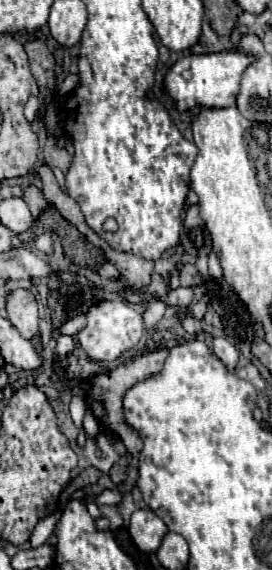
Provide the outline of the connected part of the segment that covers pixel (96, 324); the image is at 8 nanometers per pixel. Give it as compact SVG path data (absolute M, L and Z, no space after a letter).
M100 303L88 309L88 325L76 335L80 347L94 361L116 361L124 351L136 347L142 337L142 317L126 303Z

